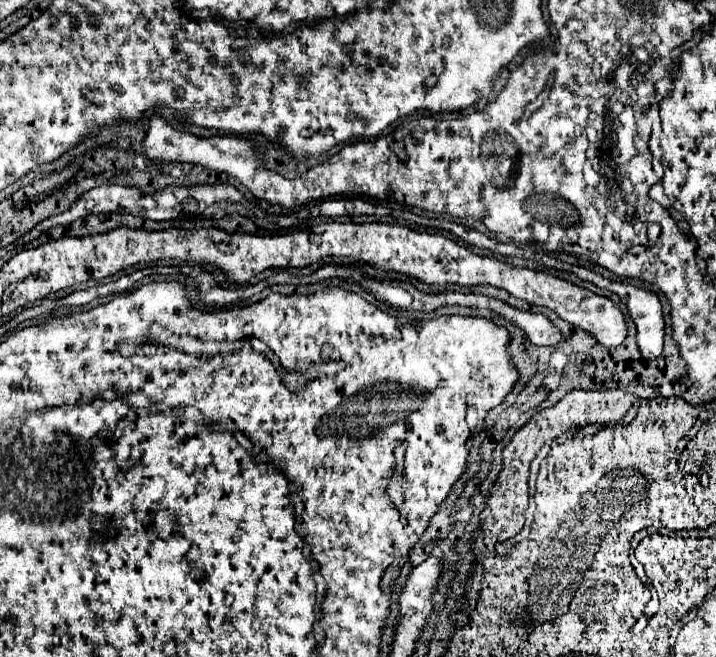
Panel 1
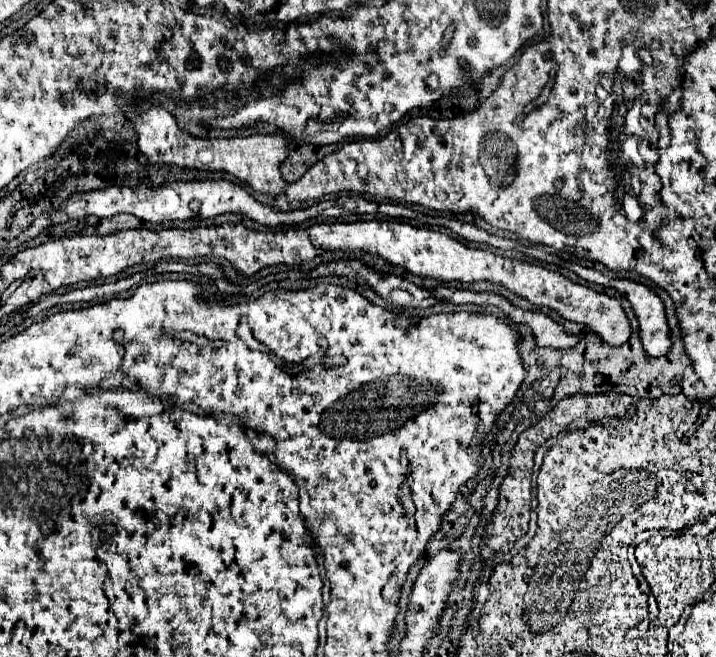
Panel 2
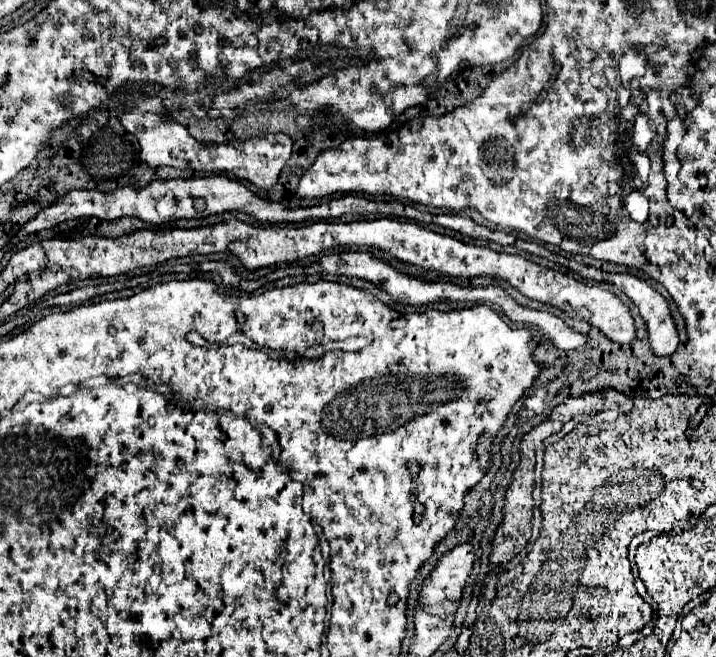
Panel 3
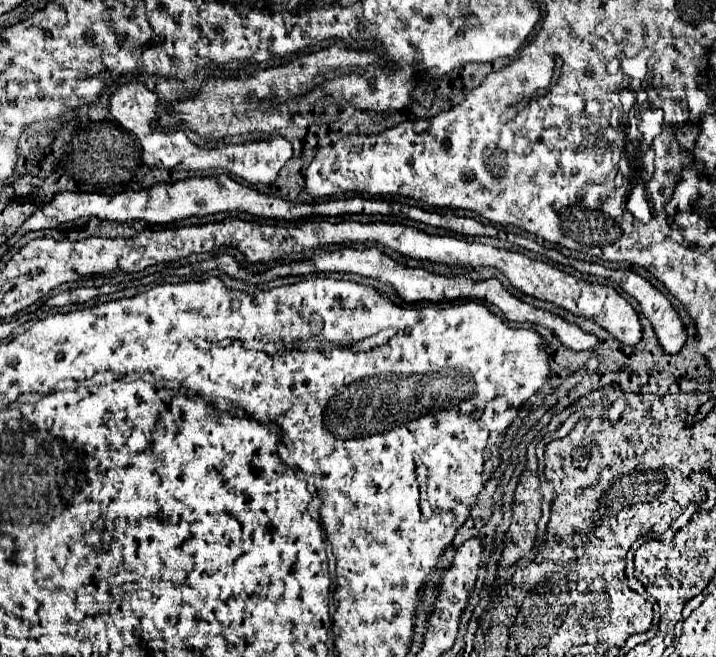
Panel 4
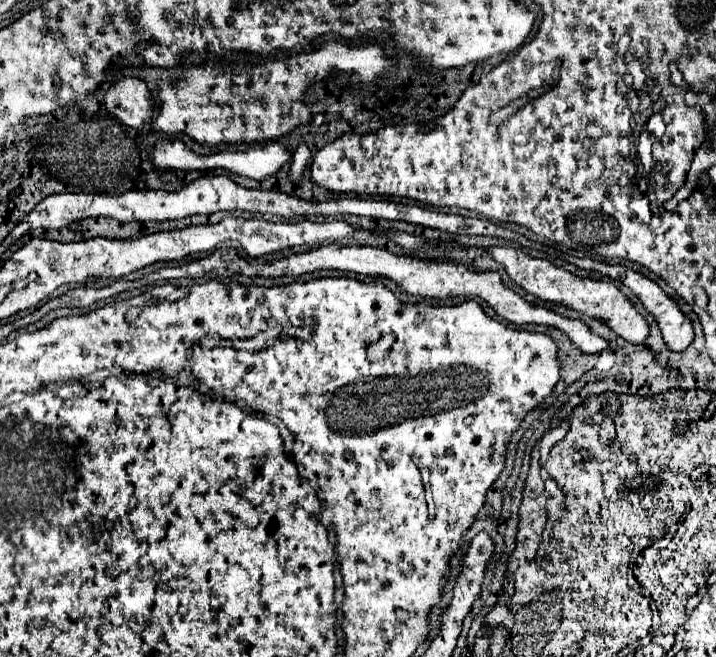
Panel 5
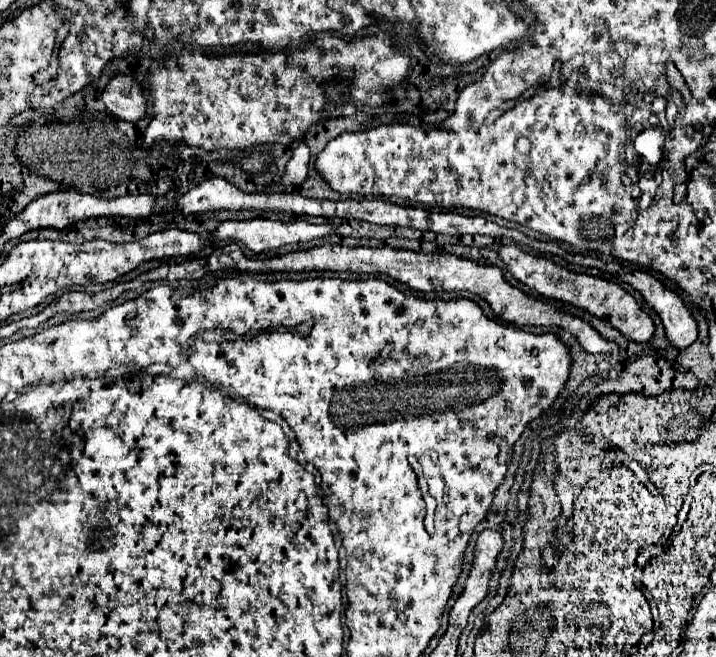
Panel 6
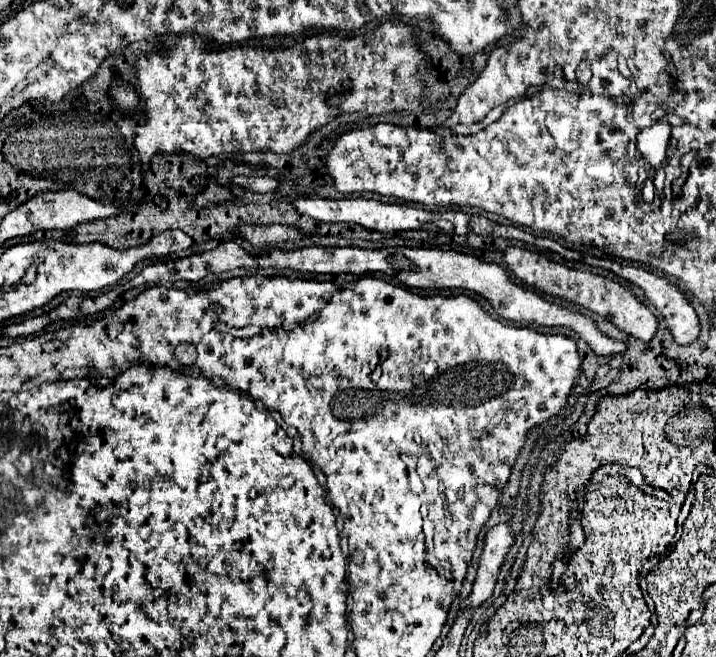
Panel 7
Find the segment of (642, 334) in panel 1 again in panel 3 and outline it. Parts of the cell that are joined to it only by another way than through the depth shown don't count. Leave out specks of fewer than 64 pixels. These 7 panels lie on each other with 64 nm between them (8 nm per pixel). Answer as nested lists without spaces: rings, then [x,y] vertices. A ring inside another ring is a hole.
[[[586,268],[586,272],[582,272],[584,276],[590,276],[592,280],[596,282],[608,282],[608,284],[614,284],[618,288],[624,290],[624,294],[638,306],[640,310],[640,316],[644,318],[646,322],[646,328],[648,328],[648,340],[650,340],[650,350],[656,354],[656,356],[670,356],[676,346],[678,346],[678,332],[676,332],[676,326],[672,322],[672,316],[670,316],[670,310],[668,310],[668,304],[666,300],[652,288],[648,286],[644,280],[632,276],[632,274],[608,274],[608,272],[602,272],[602,270],[594,270],[594,268]]]

